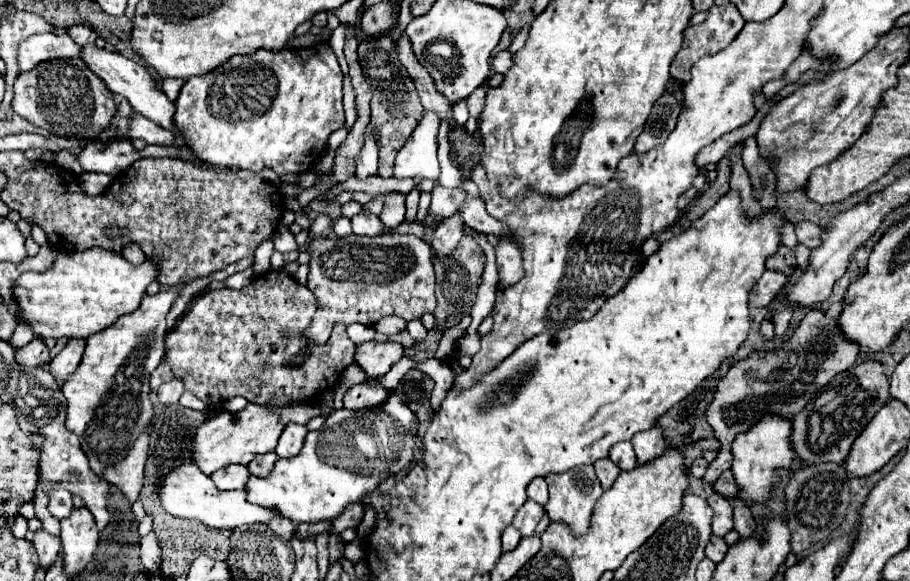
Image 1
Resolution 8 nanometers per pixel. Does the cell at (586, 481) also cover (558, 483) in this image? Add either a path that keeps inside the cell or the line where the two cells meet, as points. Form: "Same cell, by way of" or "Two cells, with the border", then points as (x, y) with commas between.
Same cell, by way of (572, 482)

